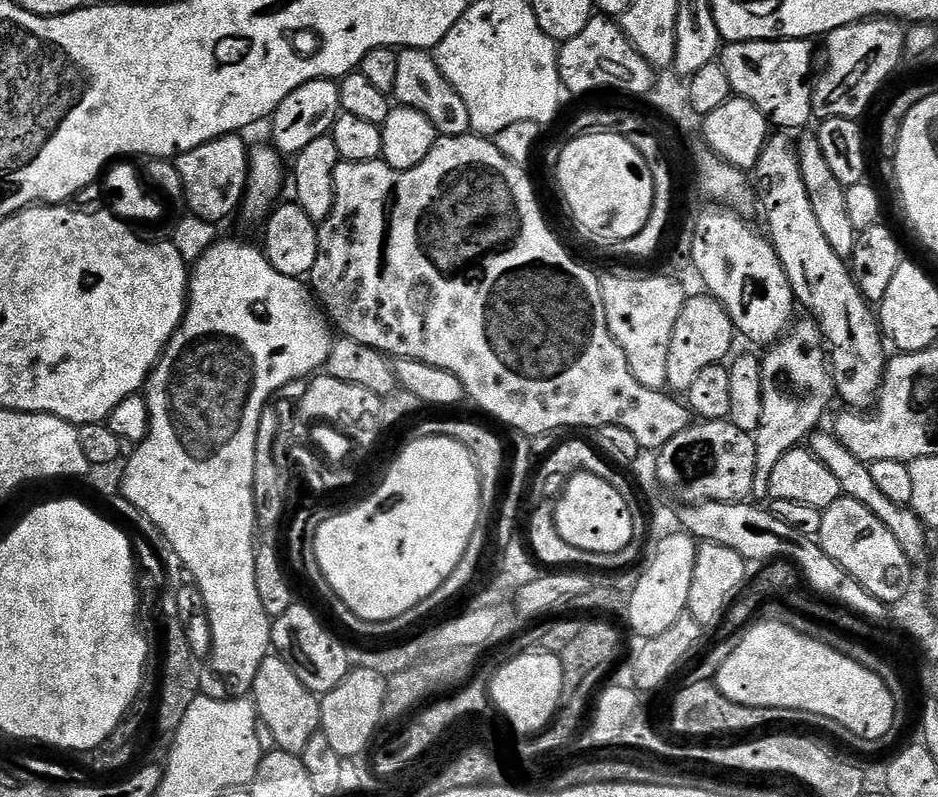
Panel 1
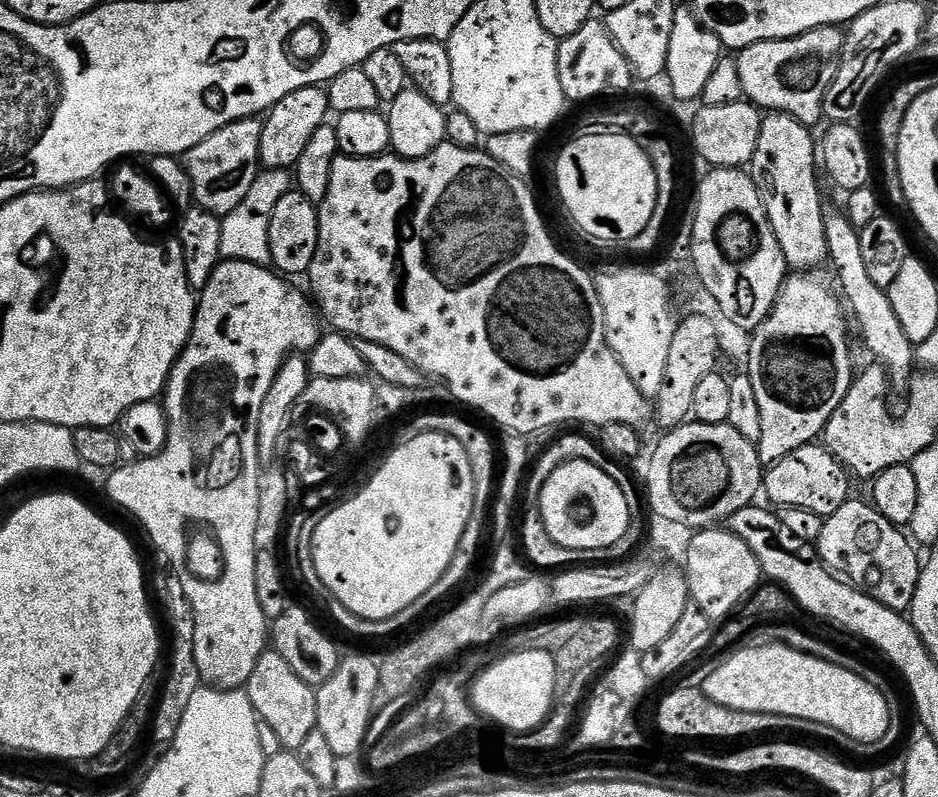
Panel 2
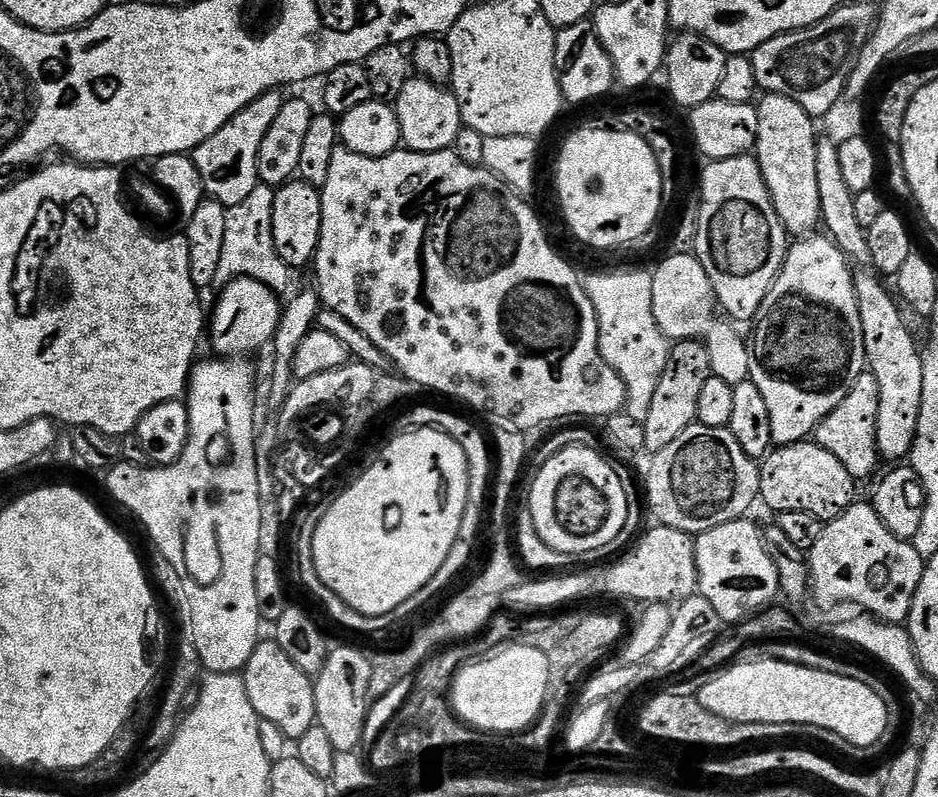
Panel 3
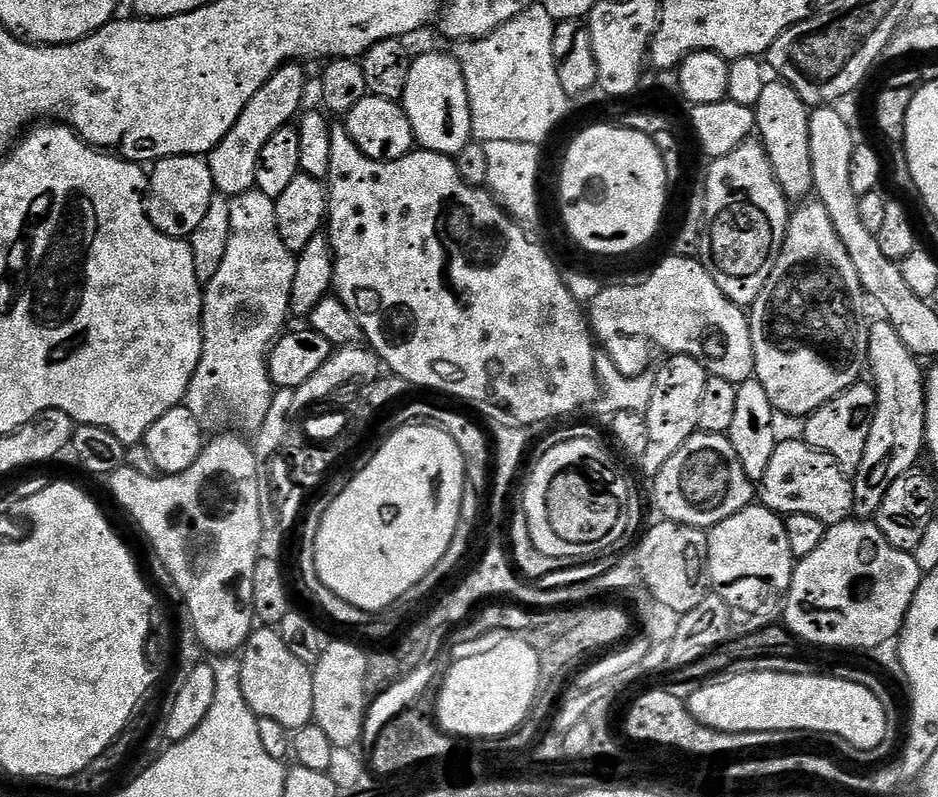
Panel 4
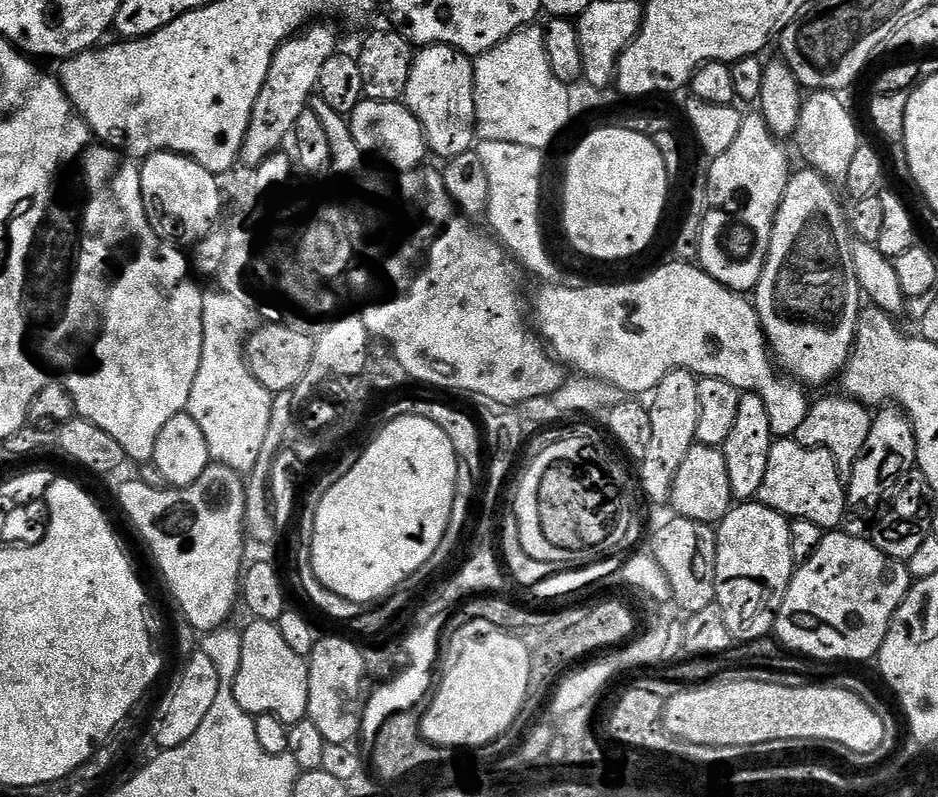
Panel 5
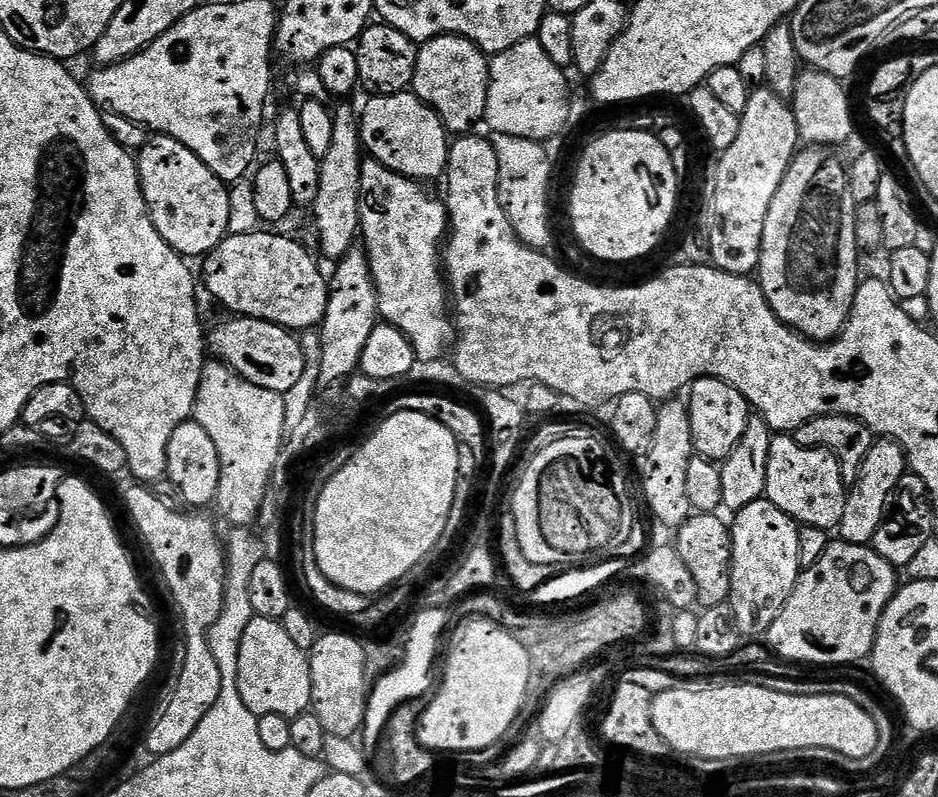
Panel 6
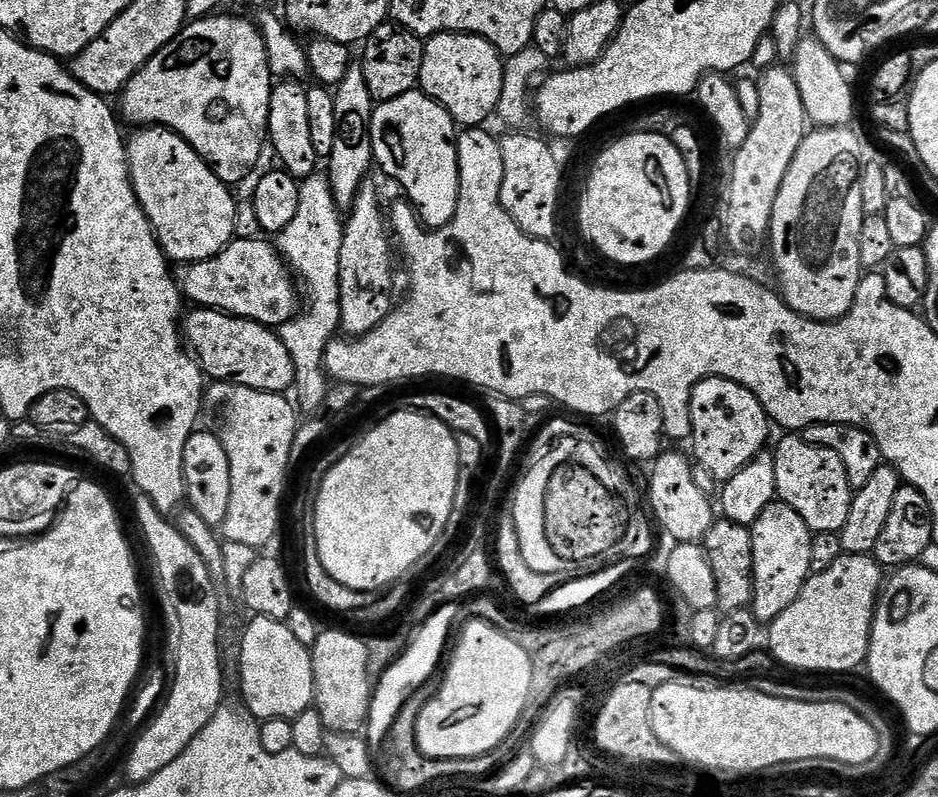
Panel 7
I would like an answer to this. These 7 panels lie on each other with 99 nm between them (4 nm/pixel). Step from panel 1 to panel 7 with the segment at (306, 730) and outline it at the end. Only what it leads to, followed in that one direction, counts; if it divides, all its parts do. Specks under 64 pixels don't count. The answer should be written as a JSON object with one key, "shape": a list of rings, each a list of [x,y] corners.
{"shape":[[[253,615],[251,619],[244,637],[240,640],[240,692],[244,695],[243,707],[260,722],[270,718],[292,721],[298,714],[313,707],[316,699],[314,670],[310,666],[310,650],[302,646],[302,642],[294,638],[294,634],[290,634],[285,621],[257,615]]]}

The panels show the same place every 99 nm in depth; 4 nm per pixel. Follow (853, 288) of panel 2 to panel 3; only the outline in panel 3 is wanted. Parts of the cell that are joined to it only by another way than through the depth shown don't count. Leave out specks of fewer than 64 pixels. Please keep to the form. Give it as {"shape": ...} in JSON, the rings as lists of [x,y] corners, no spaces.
{"shape":[[[868,270],[857,271],[855,278],[858,314],[862,314],[864,359],[867,371],[874,374],[880,391],[876,448],[885,461],[900,462],[912,450],[918,430],[918,414],[922,410],[922,348],[919,343],[916,345],[900,313],[901,305],[890,290],[888,293],[885,281],[879,275],[871,276]]]}

